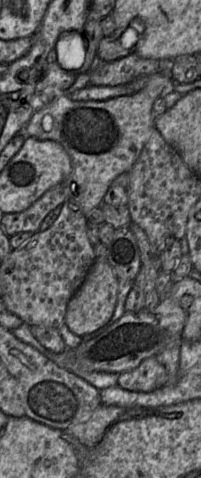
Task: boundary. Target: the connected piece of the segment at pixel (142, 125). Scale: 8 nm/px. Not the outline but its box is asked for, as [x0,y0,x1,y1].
[20,73,174,216]

